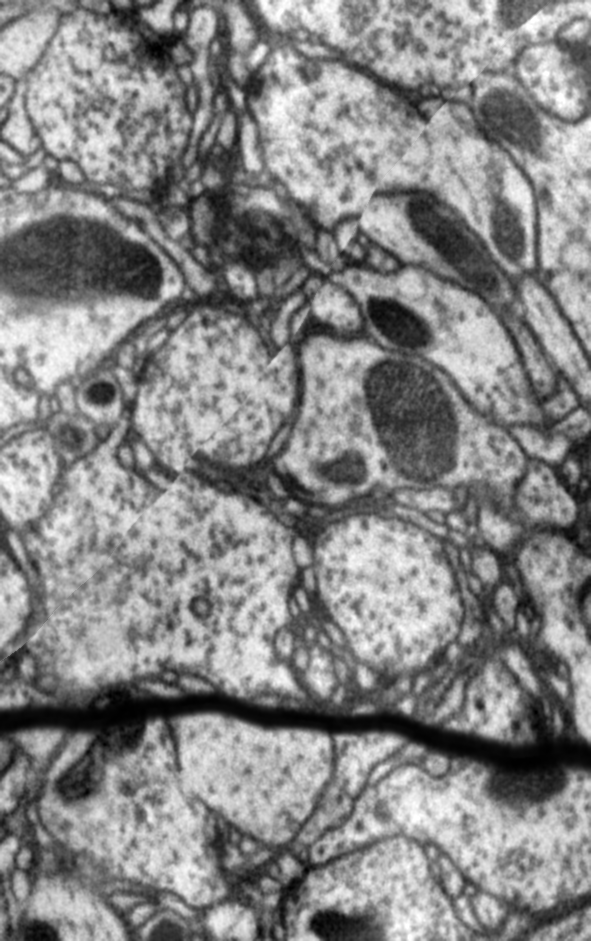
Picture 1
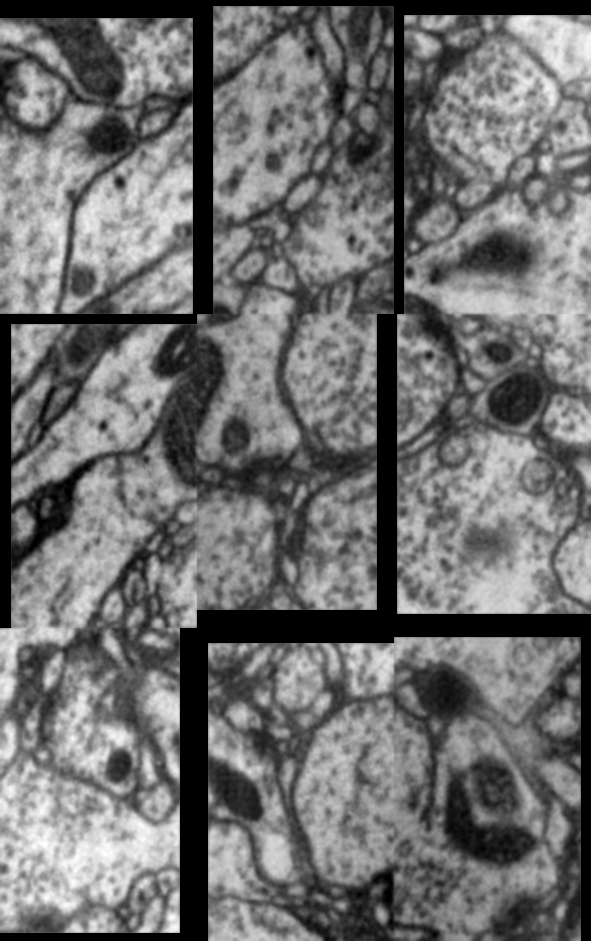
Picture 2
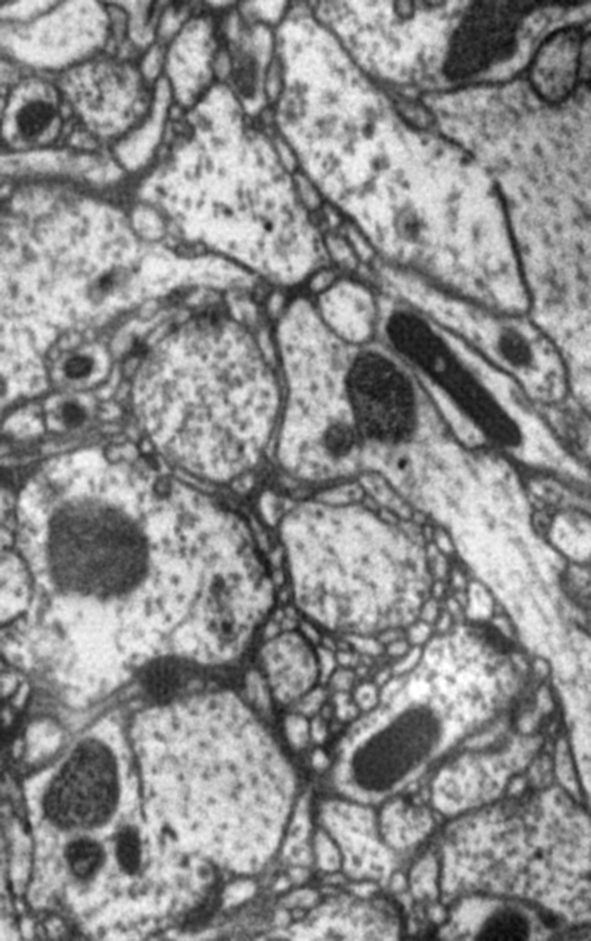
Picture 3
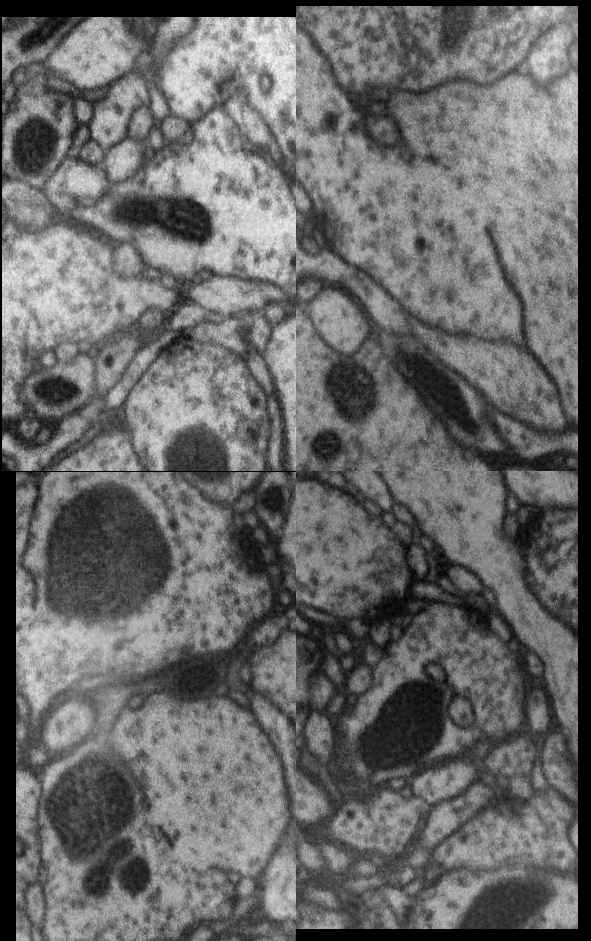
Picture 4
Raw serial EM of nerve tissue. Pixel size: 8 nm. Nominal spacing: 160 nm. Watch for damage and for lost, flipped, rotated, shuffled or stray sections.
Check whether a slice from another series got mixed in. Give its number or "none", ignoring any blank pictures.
none

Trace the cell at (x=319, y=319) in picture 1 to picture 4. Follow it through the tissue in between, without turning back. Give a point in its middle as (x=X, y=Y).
(x=335, y=315)

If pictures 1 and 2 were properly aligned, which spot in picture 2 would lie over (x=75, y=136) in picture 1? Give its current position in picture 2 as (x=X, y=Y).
(x=515, y=135)

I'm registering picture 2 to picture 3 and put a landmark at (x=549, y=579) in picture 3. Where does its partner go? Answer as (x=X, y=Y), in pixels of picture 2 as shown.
(x=51, y=589)

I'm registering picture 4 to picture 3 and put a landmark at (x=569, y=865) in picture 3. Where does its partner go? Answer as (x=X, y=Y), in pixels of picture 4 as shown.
(x=556, y=852)

